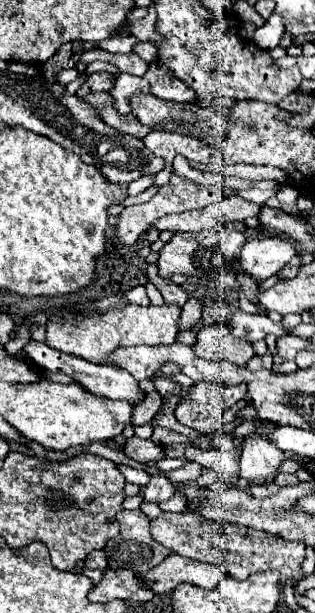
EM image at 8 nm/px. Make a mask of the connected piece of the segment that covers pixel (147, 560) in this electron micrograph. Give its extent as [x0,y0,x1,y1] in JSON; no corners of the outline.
[104,509,166,575]

